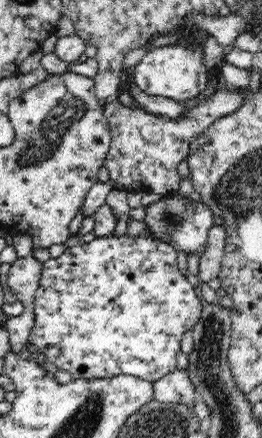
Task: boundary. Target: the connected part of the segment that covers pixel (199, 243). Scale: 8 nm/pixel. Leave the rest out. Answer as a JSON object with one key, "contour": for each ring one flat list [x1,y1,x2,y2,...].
{"contour":[[179,195,161,197,157,202,145,209,144,218,147,224,147,234,157,240,162,240,169,245,175,244,177,250,183,250,185,254,197,254,200,256,207,248,207,232,211,226,220,223,217,216,202,200,187,198]]}

